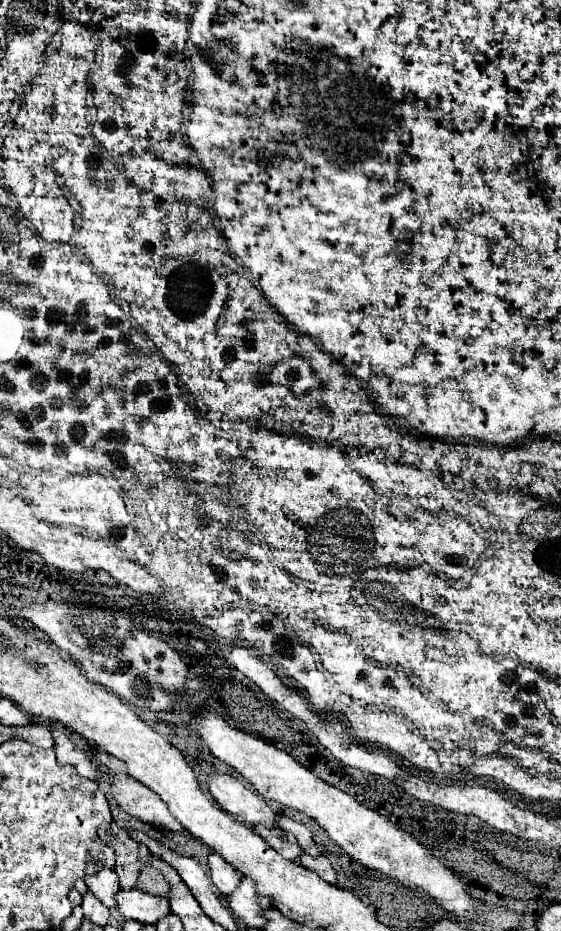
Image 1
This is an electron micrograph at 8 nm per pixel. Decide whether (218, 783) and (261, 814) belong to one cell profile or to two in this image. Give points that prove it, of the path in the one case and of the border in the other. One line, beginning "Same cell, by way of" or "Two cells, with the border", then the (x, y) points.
Same cell, by way of (250, 811)

